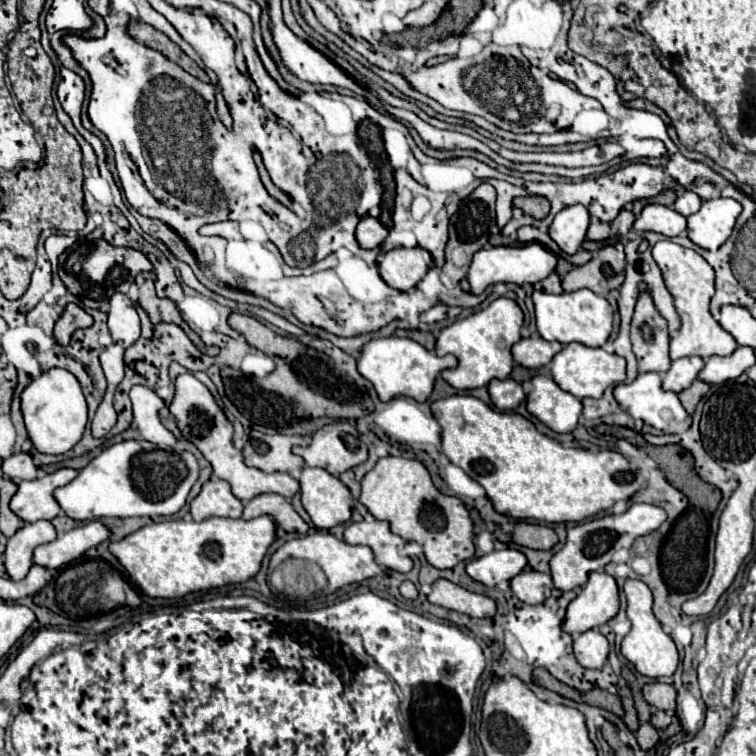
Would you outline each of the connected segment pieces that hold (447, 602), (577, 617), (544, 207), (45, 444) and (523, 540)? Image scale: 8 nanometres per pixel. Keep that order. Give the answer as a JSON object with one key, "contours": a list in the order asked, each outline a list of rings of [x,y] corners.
{"contours":[[[[449,580],[433,582],[433,592],[427,598],[431,604],[469,614],[473,618],[491,618],[497,612],[495,600],[491,600],[485,594],[469,592]]],[[[591,572],[581,594],[569,604],[563,630],[581,634],[611,620],[619,610],[619,590],[613,576]]],[[[525,196],[515,198],[513,204],[523,210],[523,214],[529,214],[533,218],[545,218],[549,214],[549,200],[543,196]]],[[[51,368],[21,392],[21,412],[29,438],[41,454],[65,454],[83,436],[87,426],[87,402],[77,378],[61,368]]],[[[517,522],[511,536],[513,536],[515,544],[527,546],[533,550],[551,550],[557,544],[555,530],[549,526],[541,526],[541,524]]]]}

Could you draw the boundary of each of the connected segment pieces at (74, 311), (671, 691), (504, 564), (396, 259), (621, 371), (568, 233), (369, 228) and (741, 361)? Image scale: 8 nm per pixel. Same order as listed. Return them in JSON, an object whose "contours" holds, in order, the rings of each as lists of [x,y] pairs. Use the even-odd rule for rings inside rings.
{"contours":[[[[67,304],[59,320],[55,322],[55,340],[61,346],[67,346],[71,340],[71,334],[79,328],[89,328],[93,324],[93,318],[77,304]]],[[[649,682],[643,686],[643,696],[647,700],[649,706],[663,710],[667,714],[675,712],[675,698],[677,692],[671,684],[663,684],[663,682]]],[[[505,548],[505,550],[493,550],[481,558],[469,560],[467,562],[467,574],[485,584],[485,586],[497,586],[503,580],[511,580],[523,568],[527,566],[527,558],[523,552],[515,548]]],[[[395,248],[379,262],[381,278],[395,290],[407,292],[427,274],[433,258],[421,248]]],[[[577,342],[565,344],[563,350],[551,360],[551,372],[553,380],[565,390],[571,392],[577,398],[601,398],[607,386],[625,382],[625,358],[617,354],[609,354],[603,348],[589,348]]],[[[581,204],[563,208],[549,226],[549,236],[565,254],[575,254],[585,240],[589,226],[589,212]]],[[[363,216],[361,222],[357,224],[355,236],[357,236],[357,242],[361,248],[377,248],[387,238],[387,230],[383,228],[383,224],[377,218]]],[[[739,346],[731,356],[711,356],[705,362],[705,366],[699,372],[699,376],[707,384],[721,384],[725,380],[739,378],[753,364],[755,364],[753,348]]]]}

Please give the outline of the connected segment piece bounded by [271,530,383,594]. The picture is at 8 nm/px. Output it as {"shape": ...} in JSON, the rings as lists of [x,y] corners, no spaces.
{"shape":[[[317,530],[286,542],[271,556],[271,570],[275,570],[287,558],[303,558],[303,560],[311,560],[311,562],[319,564],[327,576],[327,590],[325,590],[327,594],[335,592],[341,586],[361,582],[365,578],[371,578],[371,576],[377,576],[383,572],[381,566],[375,562],[373,550],[369,546],[351,546],[343,540],[337,540],[333,534],[329,534],[325,530]]]}

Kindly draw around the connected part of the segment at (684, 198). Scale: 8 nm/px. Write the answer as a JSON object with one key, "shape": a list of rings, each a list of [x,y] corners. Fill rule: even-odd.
{"shape":[[[683,192],[677,200],[675,200],[675,210],[683,216],[691,216],[693,212],[697,212],[701,208],[701,198],[693,192]]]}

